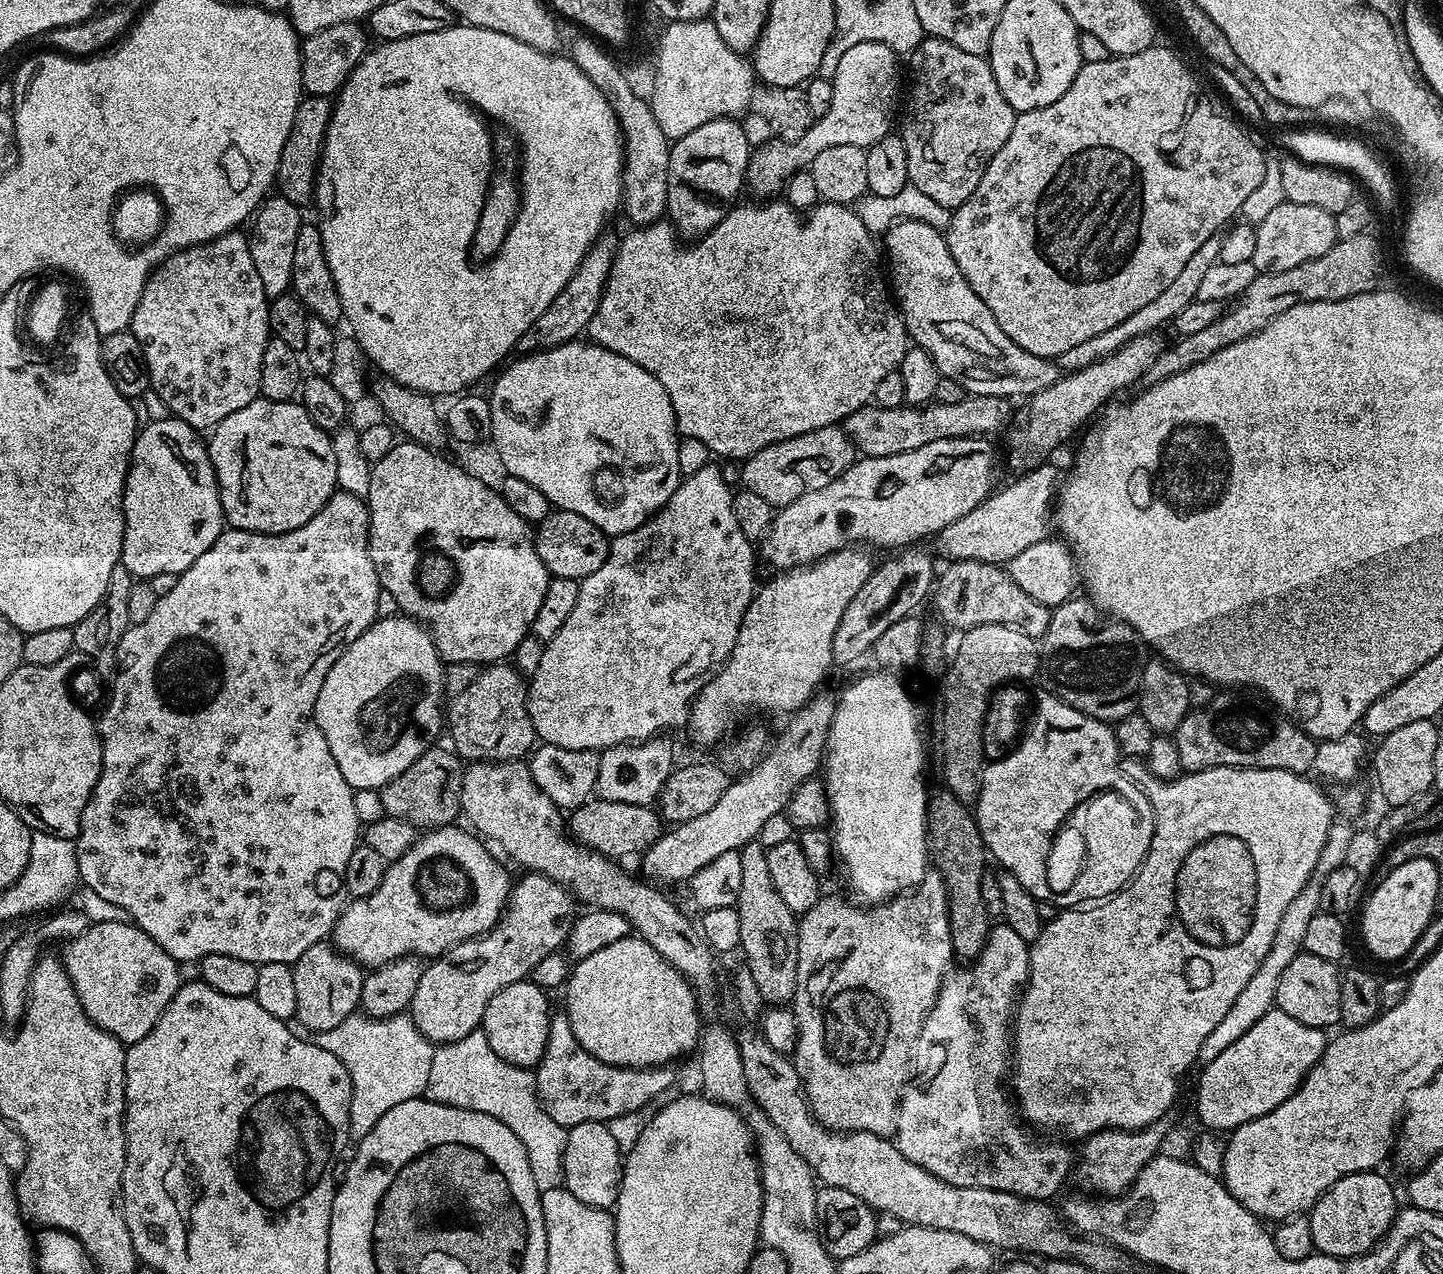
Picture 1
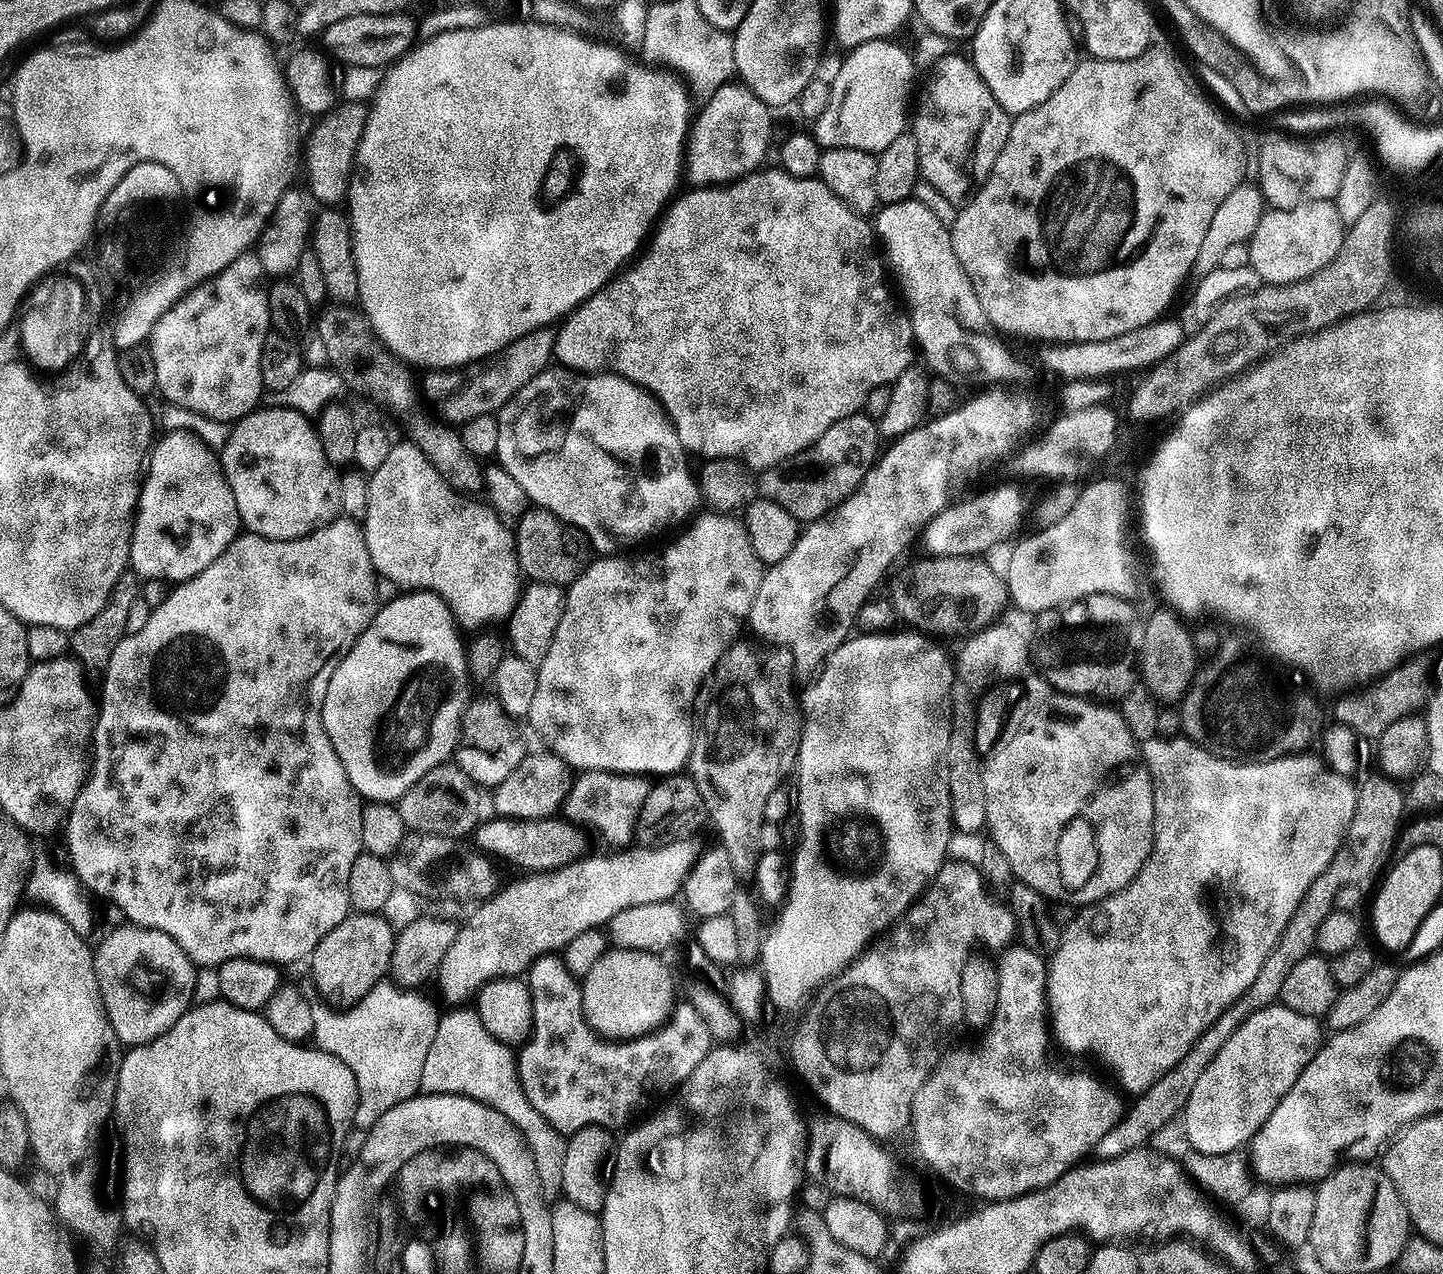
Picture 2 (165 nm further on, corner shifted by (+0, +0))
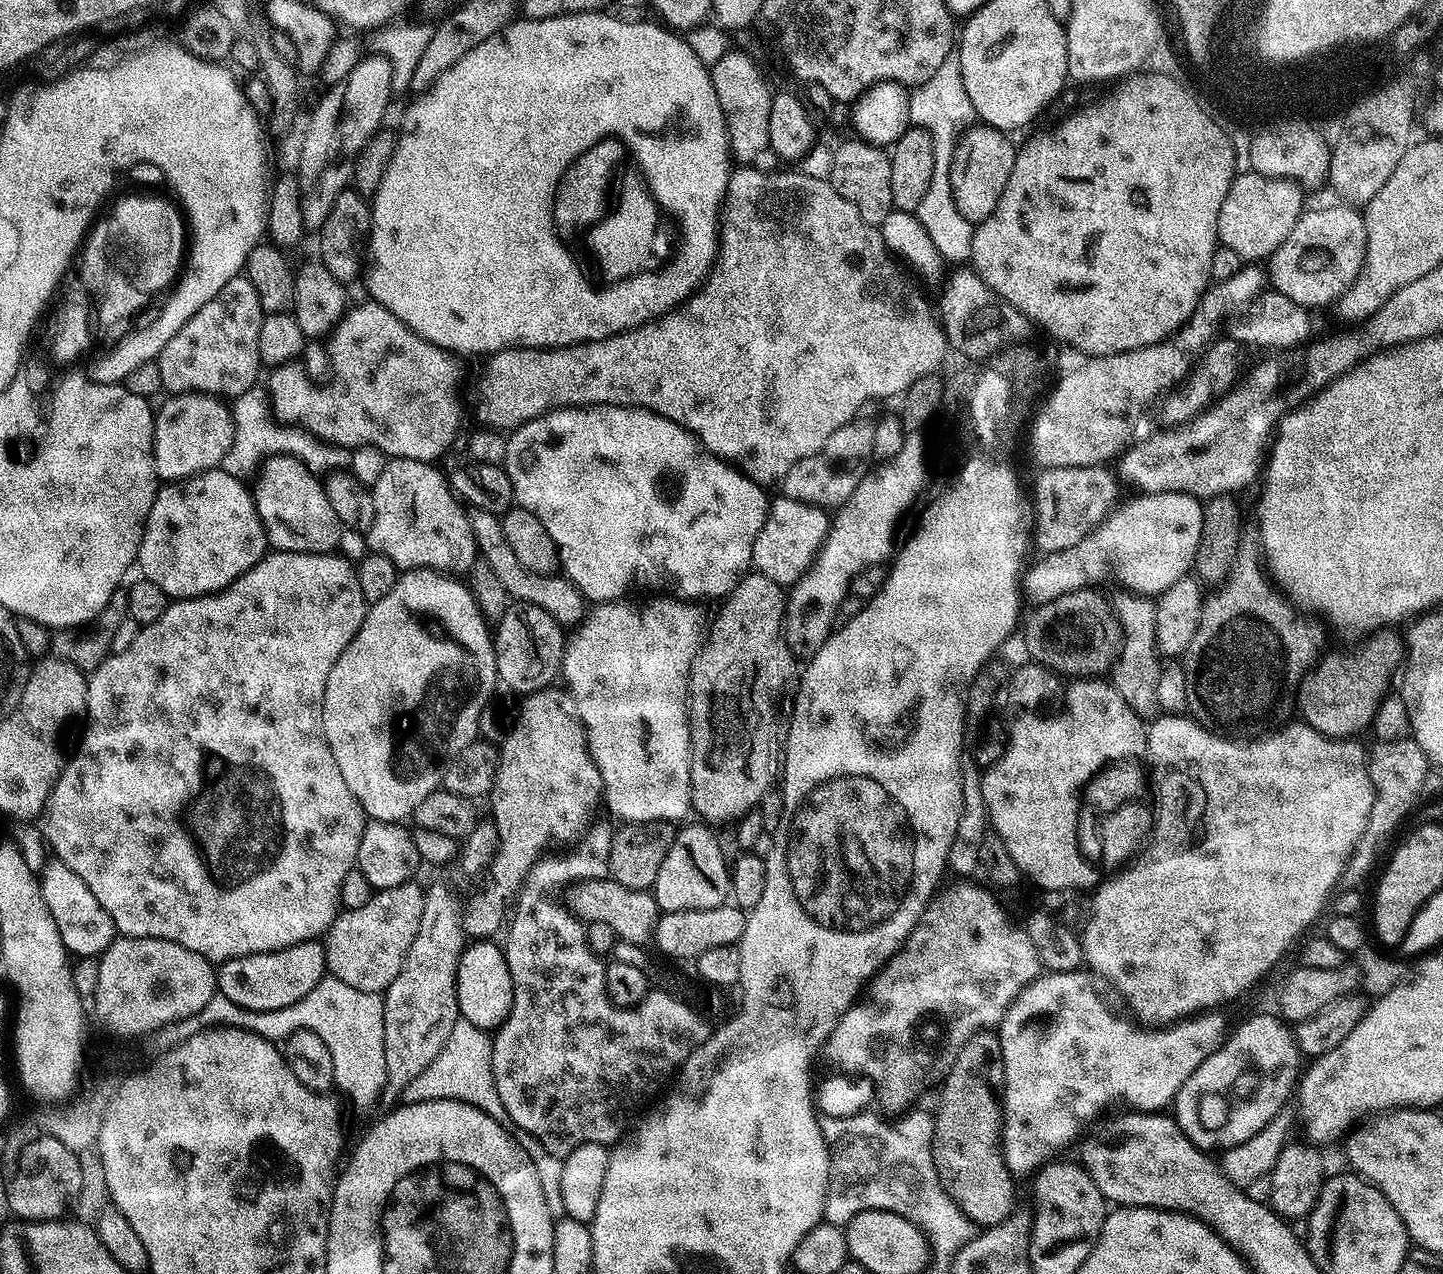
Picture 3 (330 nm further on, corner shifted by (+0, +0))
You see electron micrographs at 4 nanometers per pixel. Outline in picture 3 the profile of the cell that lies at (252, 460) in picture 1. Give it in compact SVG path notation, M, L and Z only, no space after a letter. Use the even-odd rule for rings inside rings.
M271 455L259 465L255 473L256 485L251 485L252 501L258 510L258 518L268 533L268 543L282 552L335 553L339 546L342 529L340 520L326 496L321 477L312 471L298 457L292 455Z

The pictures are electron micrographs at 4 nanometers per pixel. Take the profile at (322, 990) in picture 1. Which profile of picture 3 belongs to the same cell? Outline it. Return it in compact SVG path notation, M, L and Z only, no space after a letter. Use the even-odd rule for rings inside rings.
M409 882L373 891L370 902L358 906L358 910L343 909L322 940L327 975L354 986L354 990L387 992L390 982L398 978L398 970L402 970L410 942L418 934L424 894L423 887Z

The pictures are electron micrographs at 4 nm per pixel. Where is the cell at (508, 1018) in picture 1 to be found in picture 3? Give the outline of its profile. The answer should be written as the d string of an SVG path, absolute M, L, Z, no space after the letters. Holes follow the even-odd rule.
M488 938L469 943L460 956L456 971L456 993L463 1019L485 1030L499 1029L512 1009L512 979L503 947Z

